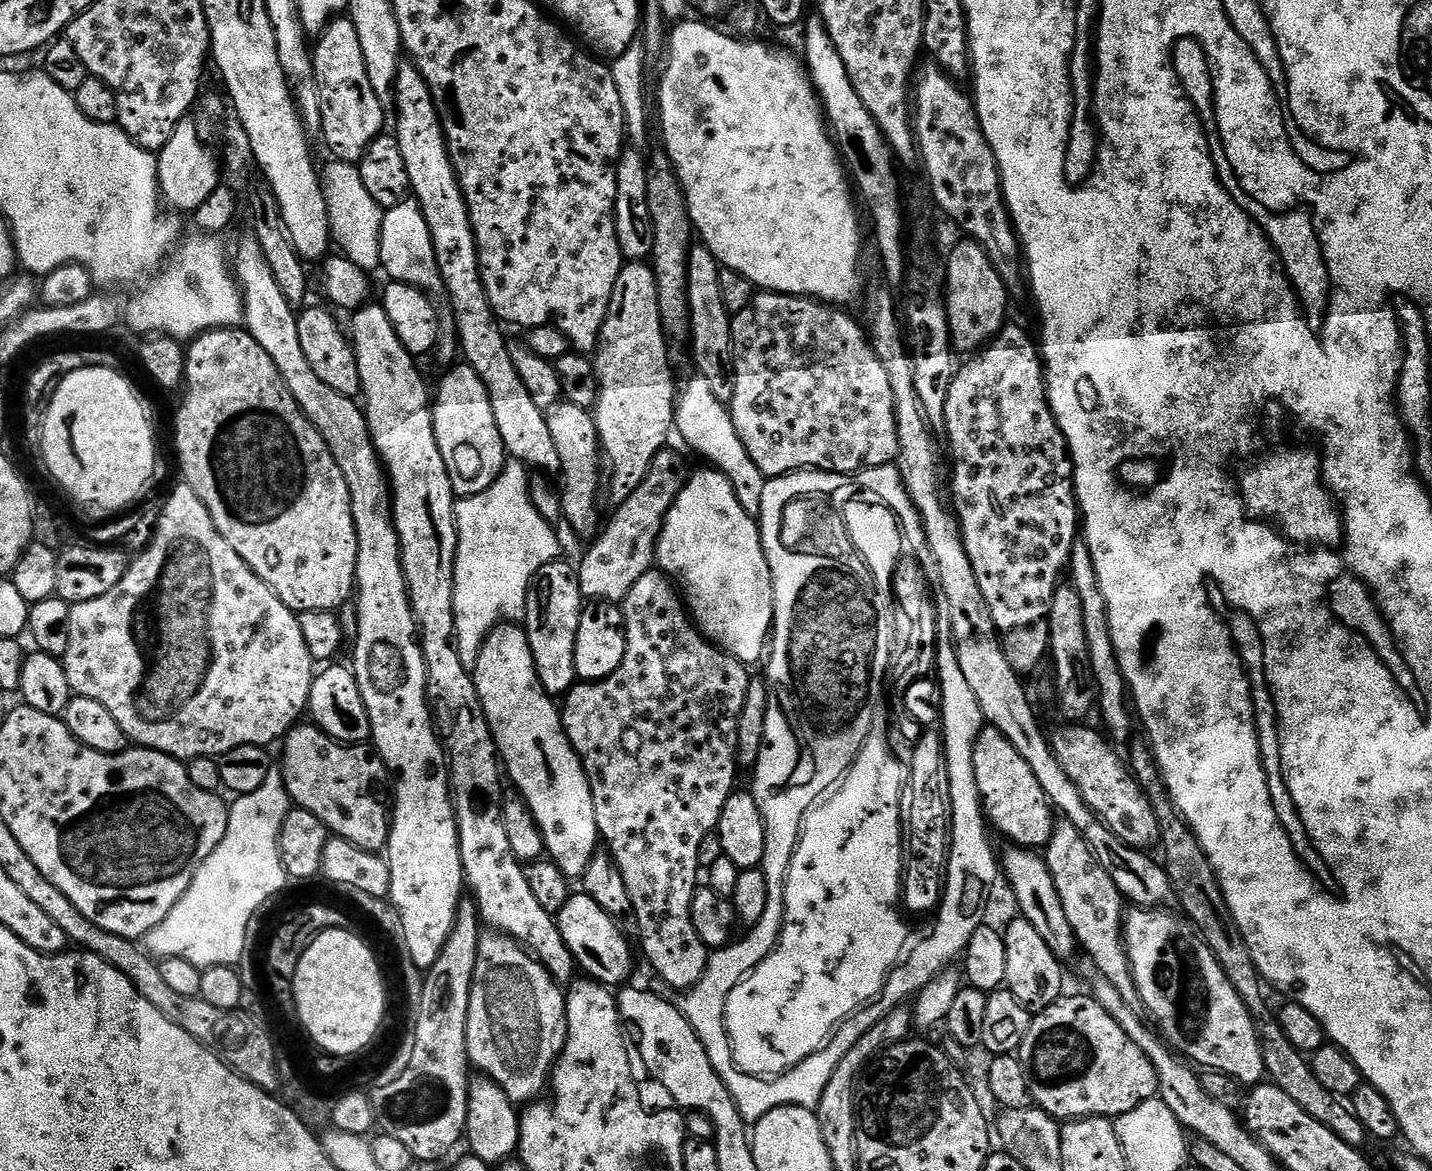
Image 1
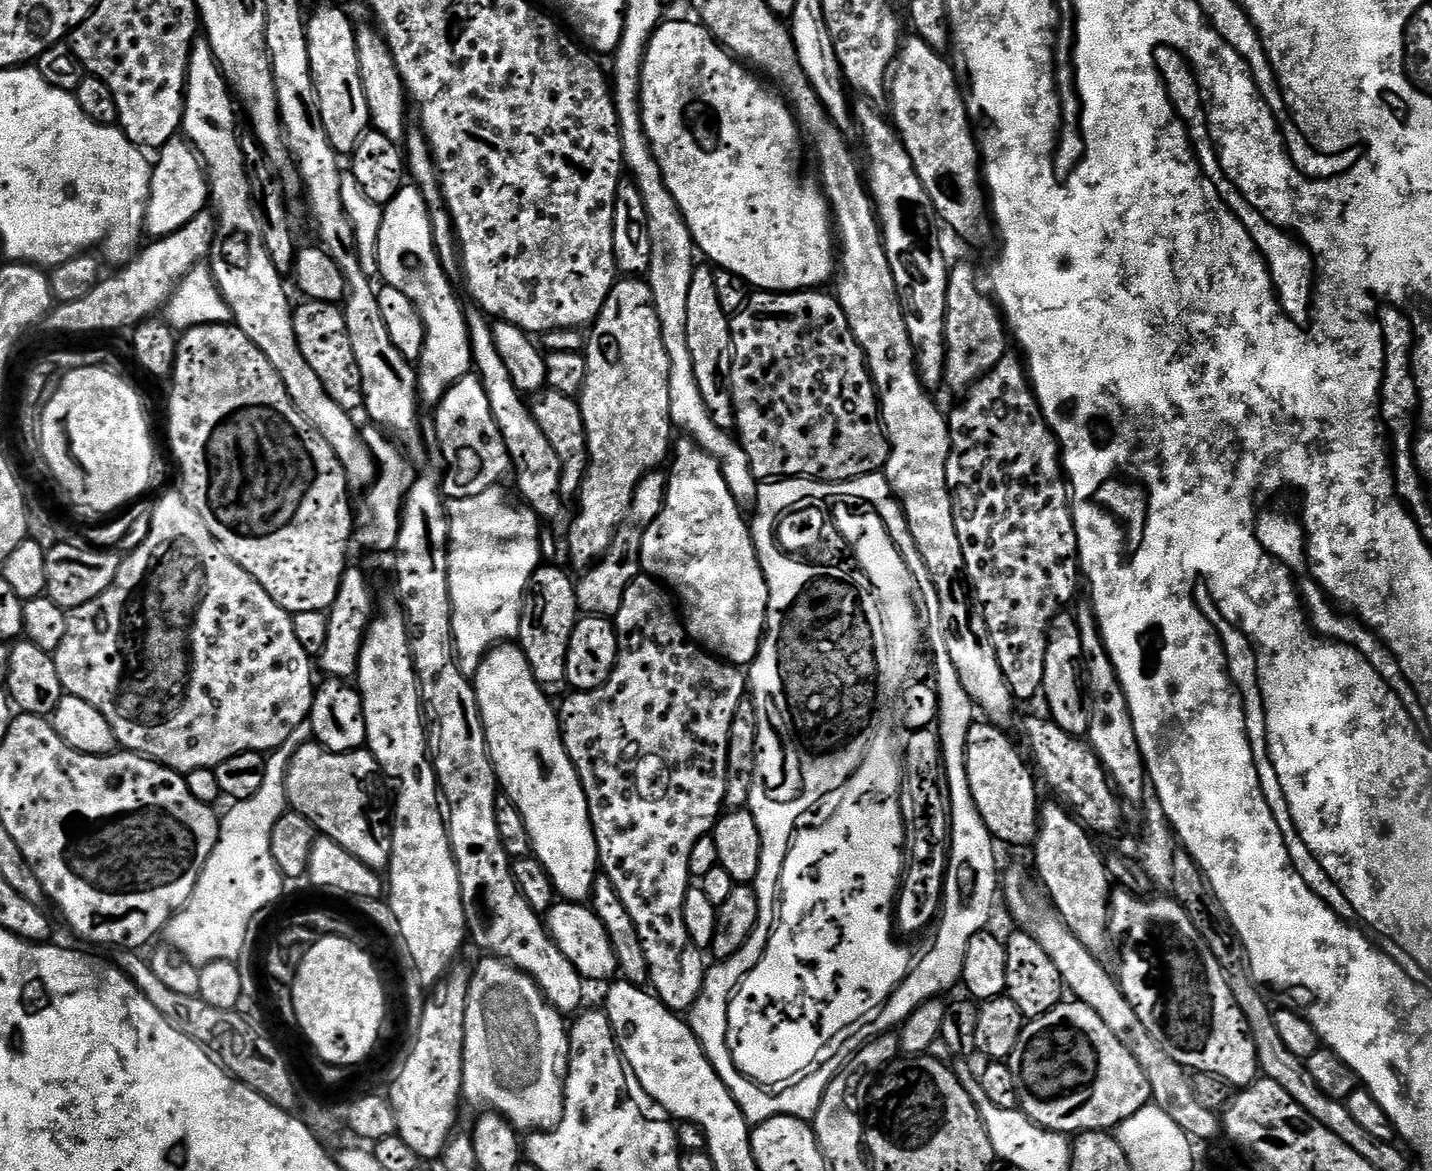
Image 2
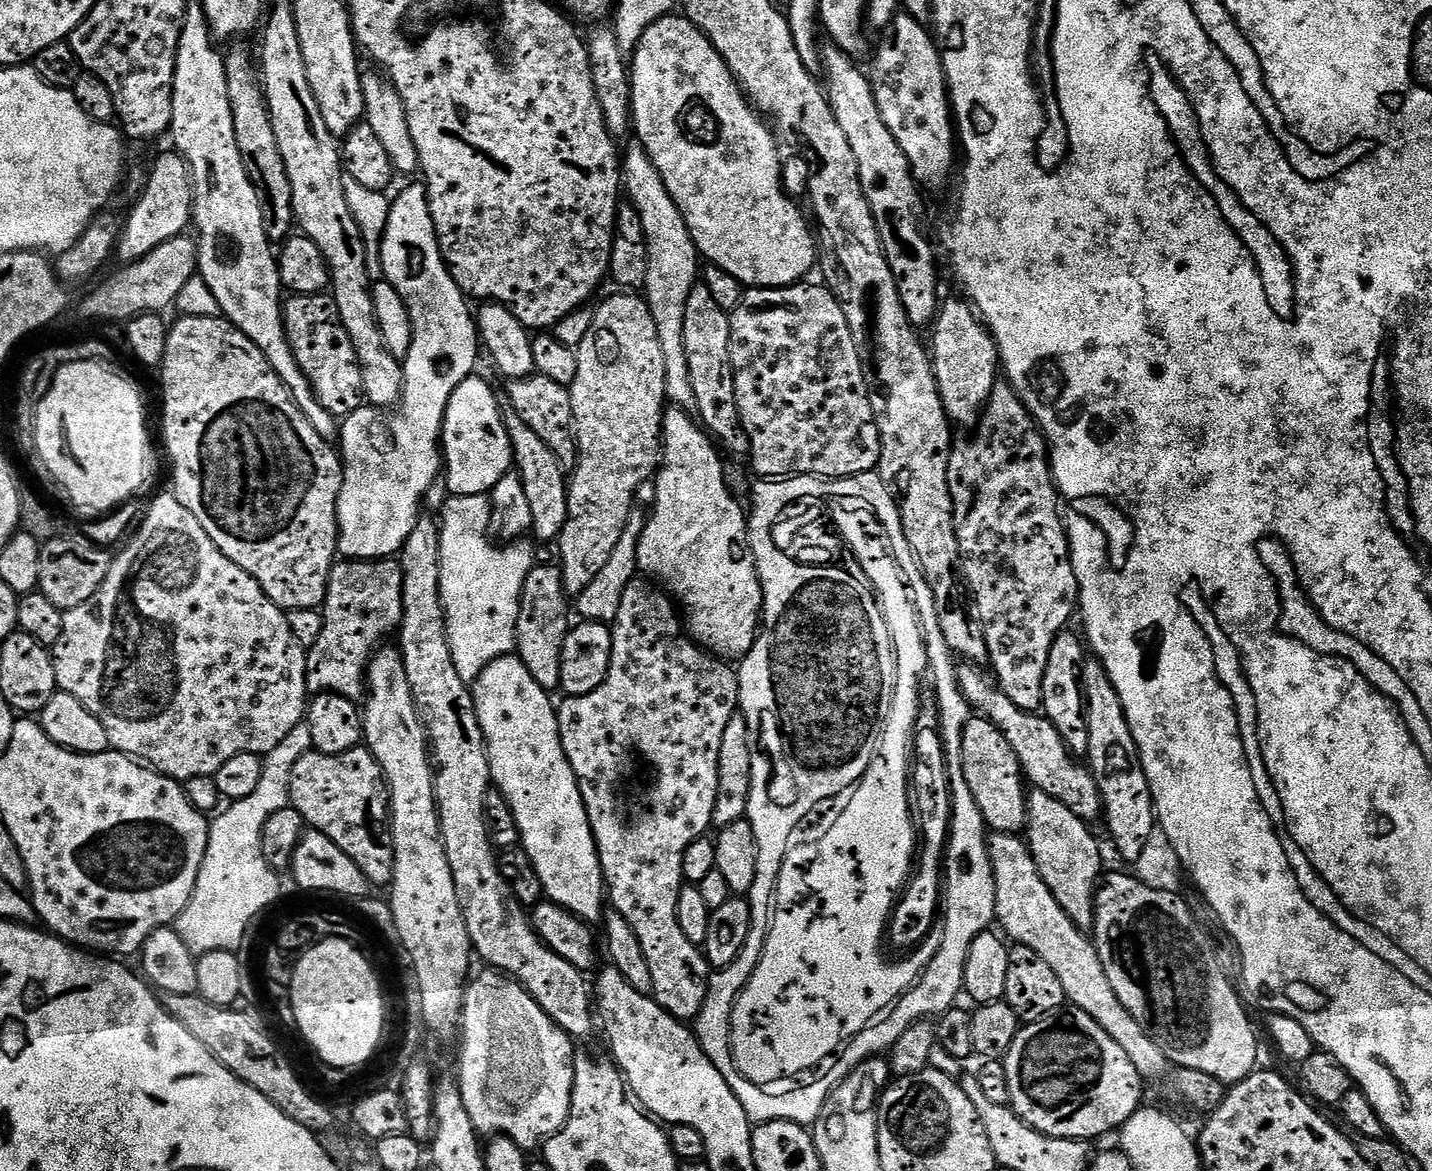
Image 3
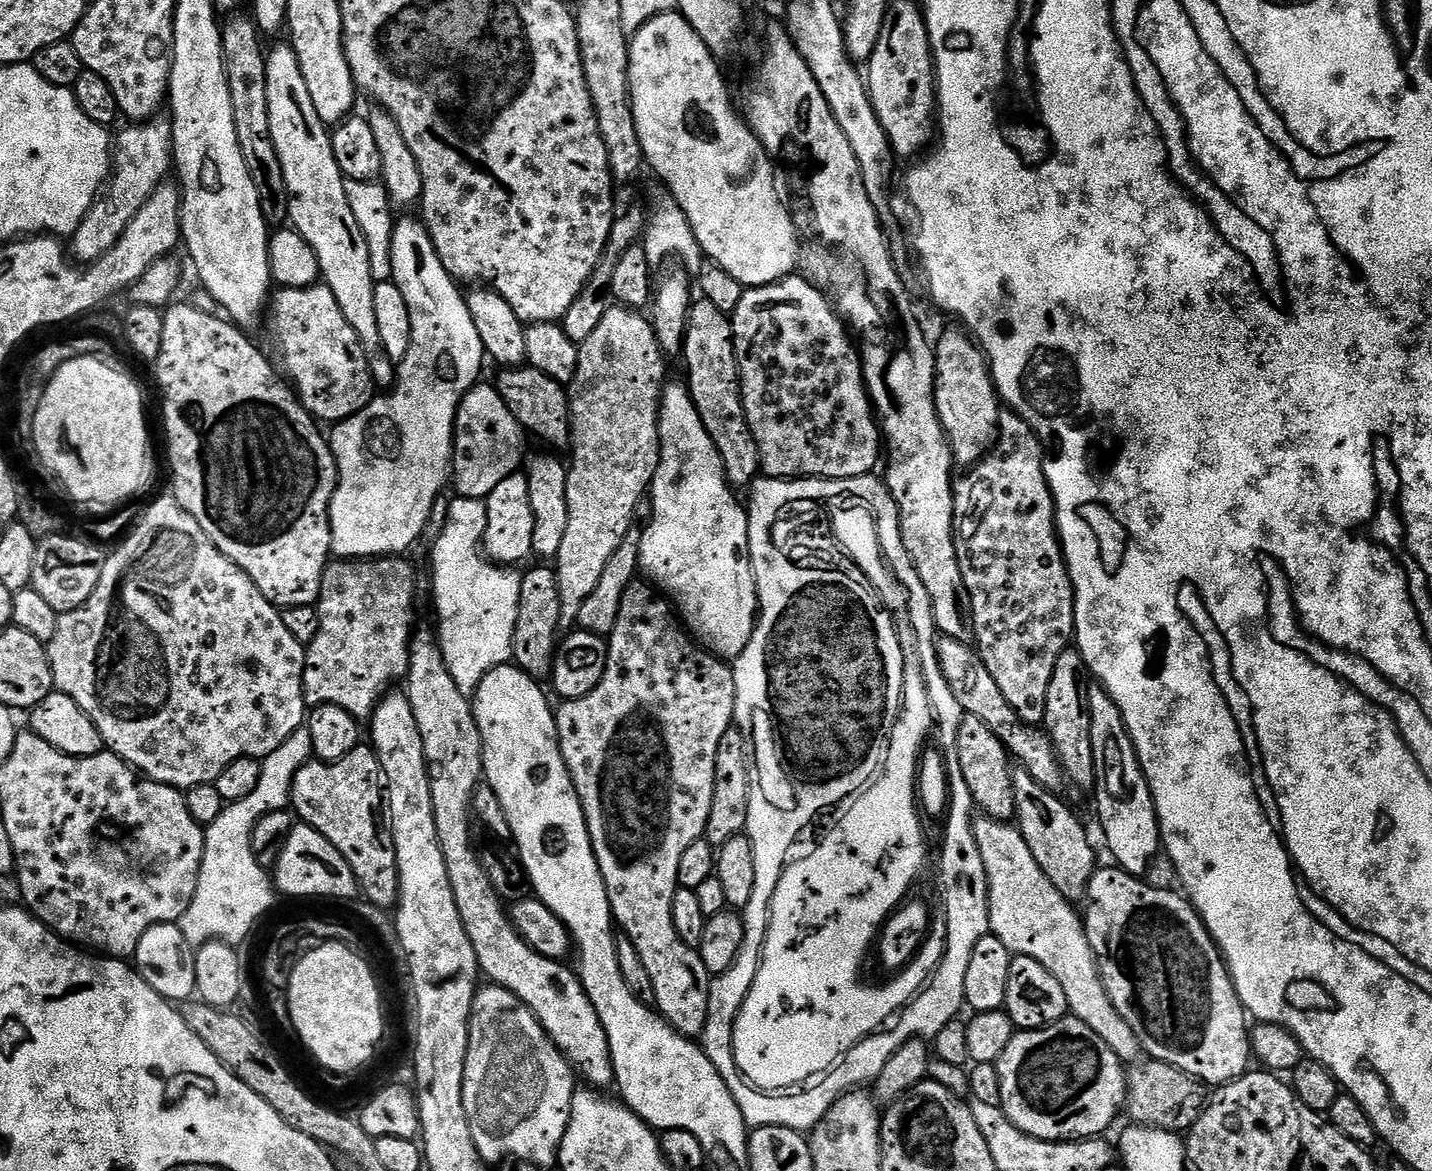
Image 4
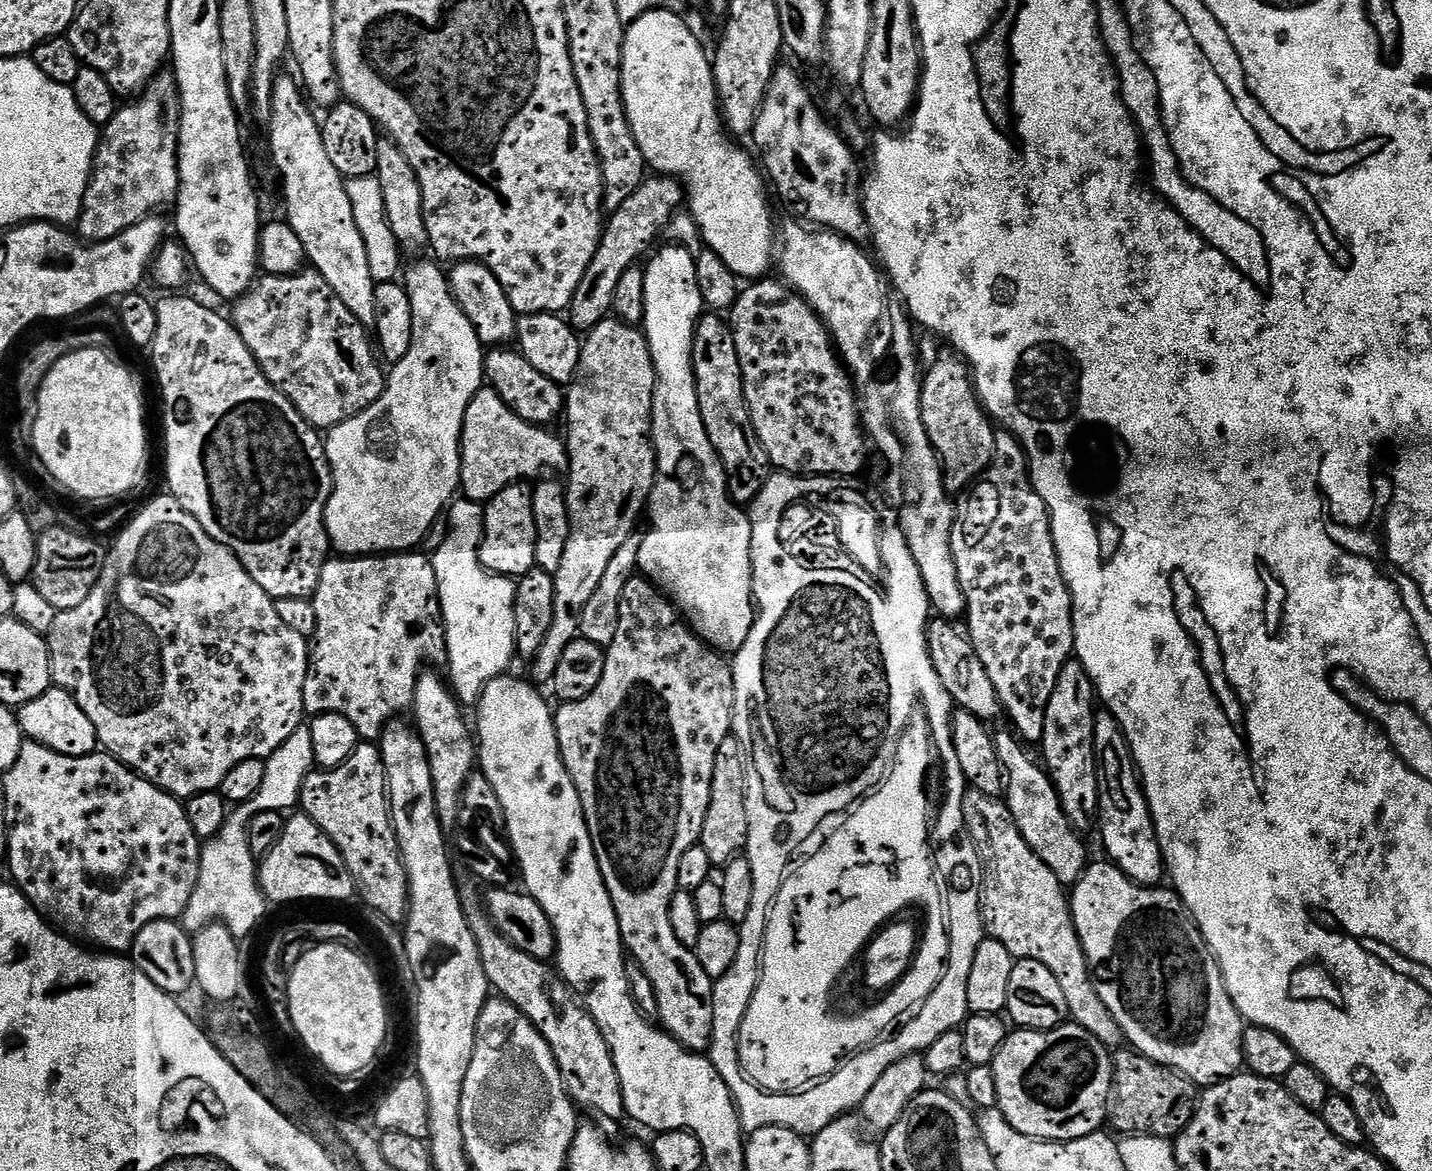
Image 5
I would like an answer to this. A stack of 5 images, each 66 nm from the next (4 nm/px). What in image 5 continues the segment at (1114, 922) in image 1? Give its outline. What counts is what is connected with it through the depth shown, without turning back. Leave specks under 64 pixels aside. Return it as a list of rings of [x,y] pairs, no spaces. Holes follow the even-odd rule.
[[[997,731],[994,739],[1006,777],[1006,803],[1012,821],[1018,826],[1022,838],[1026,838],[1026,846],[1030,846],[1030,850],[1034,850],[1034,854],[1038,854],[1038,858],[1042,858],[1042,862],[1050,866],[1050,874],[1054,874],[1054,878],[1058,878],[1062,885],[1074,885],[1080,881],[1080,875],[1090,863],[1088,852],[1080,841],[1083,840],[1081,833],[1066,818],[1056,787],[1047,771],[1037,761],[1036,765],[1024,753],[1025,745],[1011,731],[1008,732]]]

